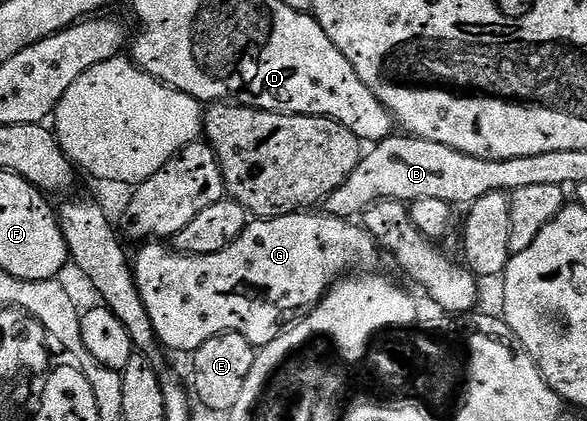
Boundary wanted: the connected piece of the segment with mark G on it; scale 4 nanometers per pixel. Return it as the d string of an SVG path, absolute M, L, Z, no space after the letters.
M300 211L290 213L284 217L268 217L266 219L255 219L248 224L244 233L239 236L233 243L229 243L229 247L225 247L225 251L213 251L213 255L193 255L192 253L177 253L174 248L165 246L163 243L147 243L142 246L143 249L139 254L134 254L133 268L135 270L135 282L139 288L141 295L141 303L145 303L145 311L149 311L149 319L153 319L153 331L155 337L159 341L160 346L165 350L172 349L175 353L194 354L195 350L201 347L201 343L205 343L209 339L213 339L222 333L240 333L245 335L245 339L249 339L249 343L256 347L262 347L273 343L273 339L277 339L296 321L302 321L307 314L313 312L319 302L327 296L328 289L335 284L336 281L348 276L358 265L367 265L363 267L371 267L375 261L375 251L377 252L377 244L362 224L356 223L354 220L345 217L333 217L324 215L319 211Z

